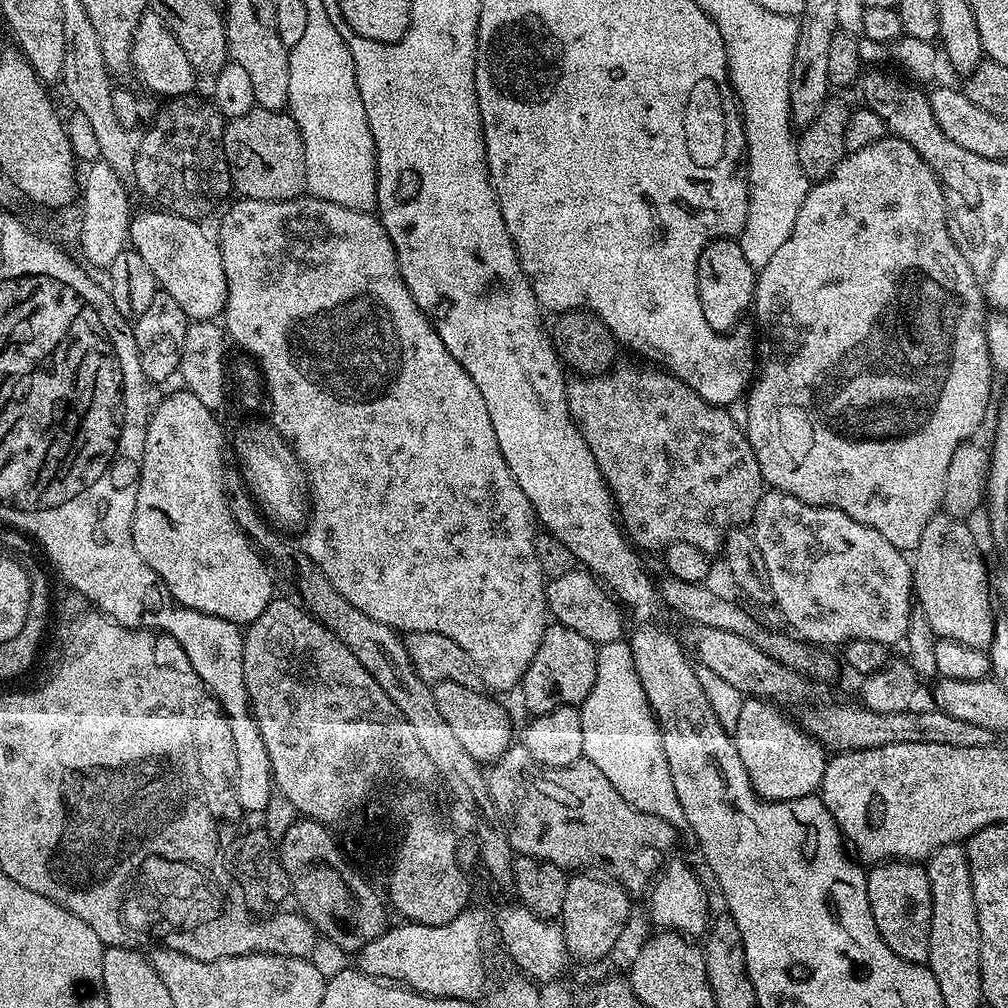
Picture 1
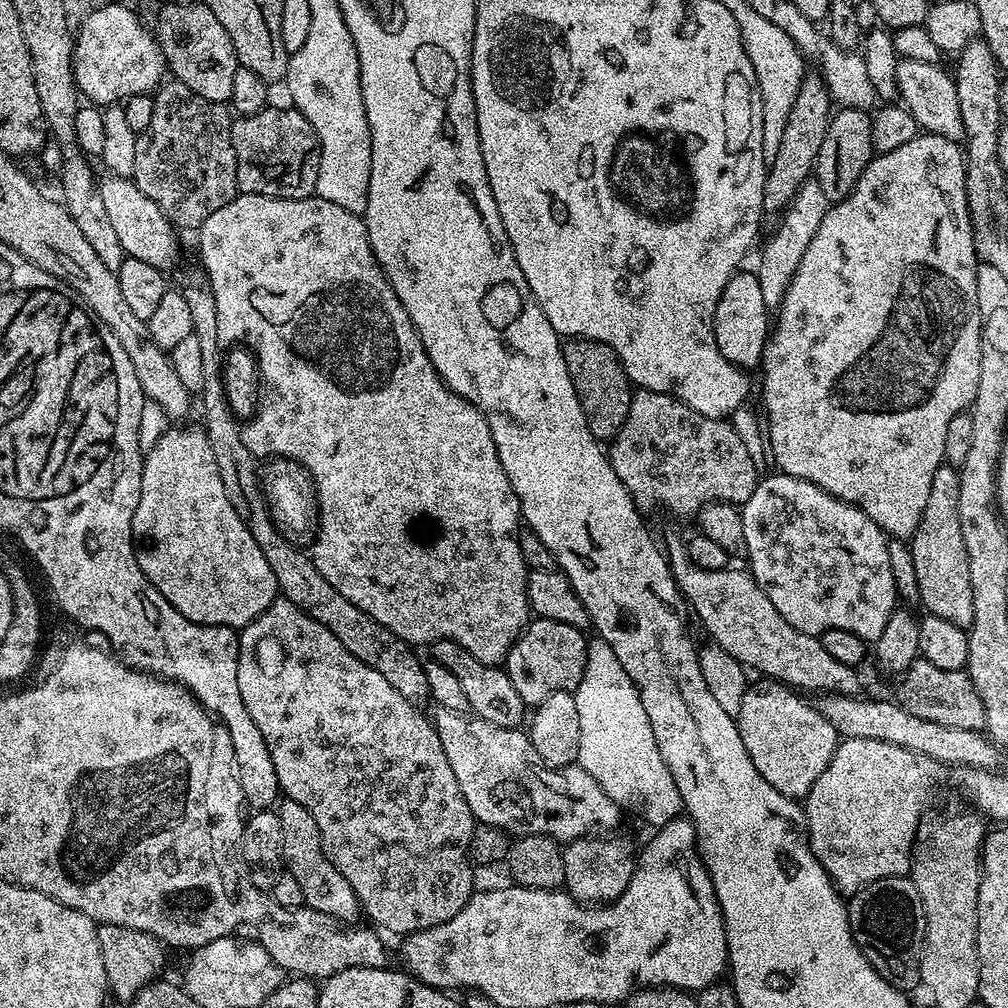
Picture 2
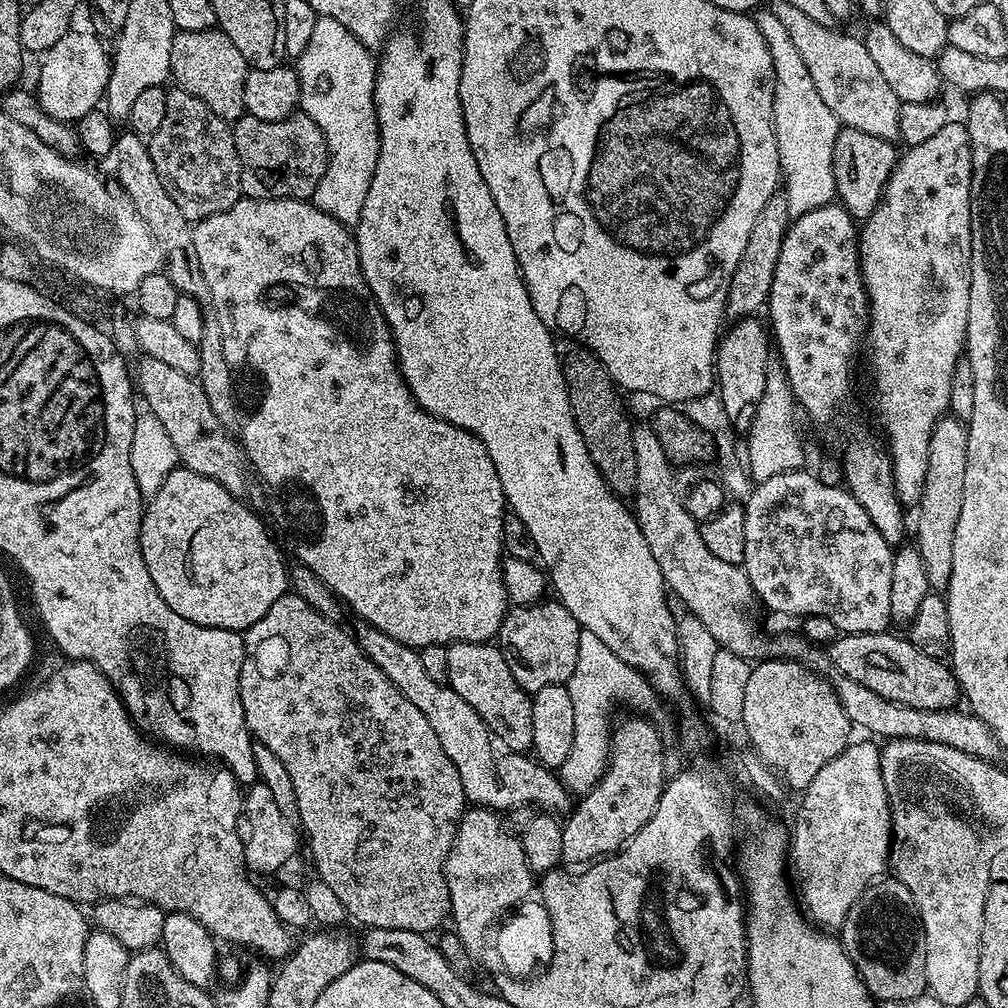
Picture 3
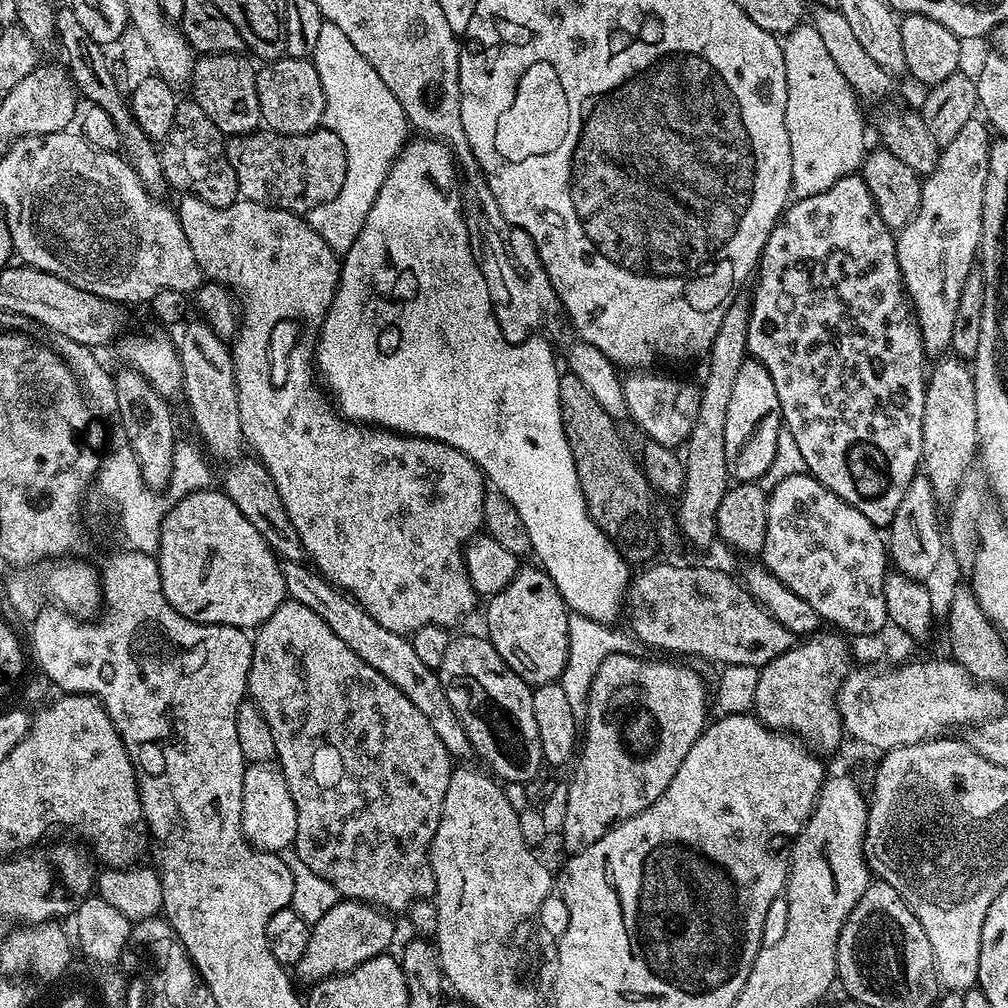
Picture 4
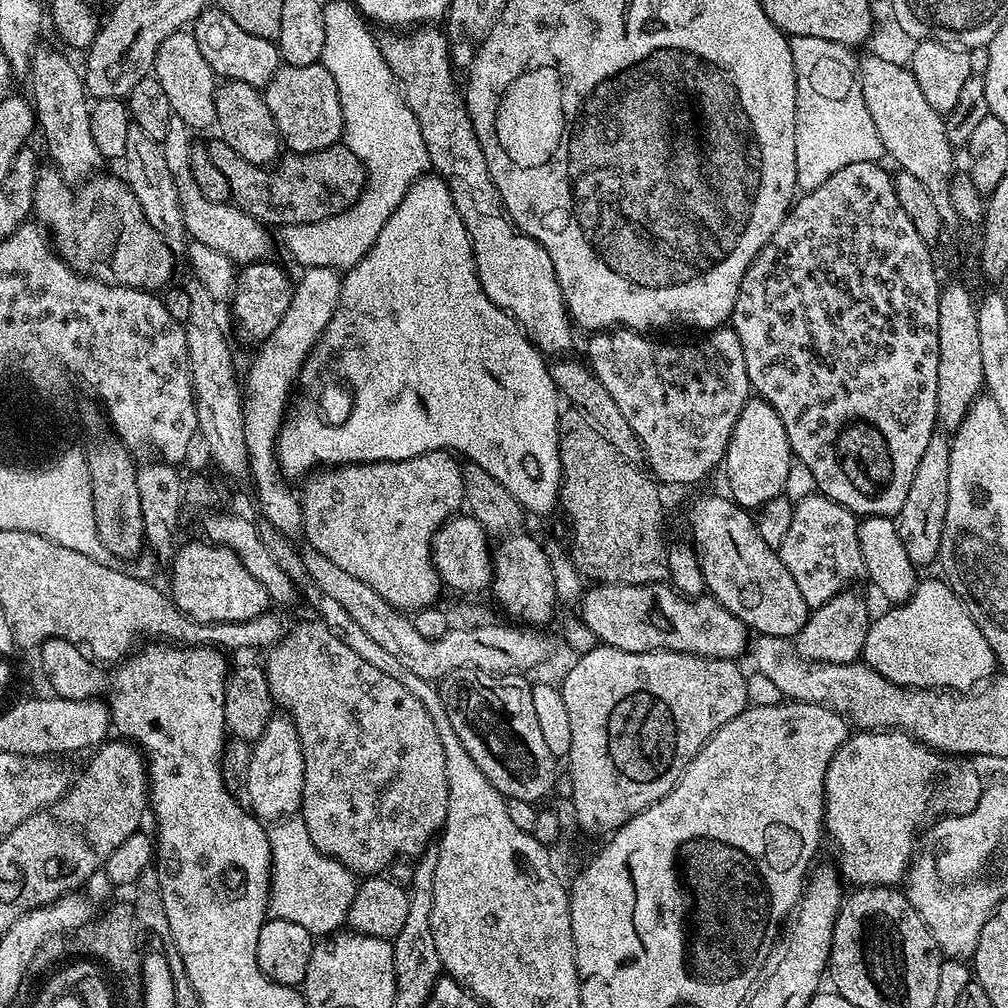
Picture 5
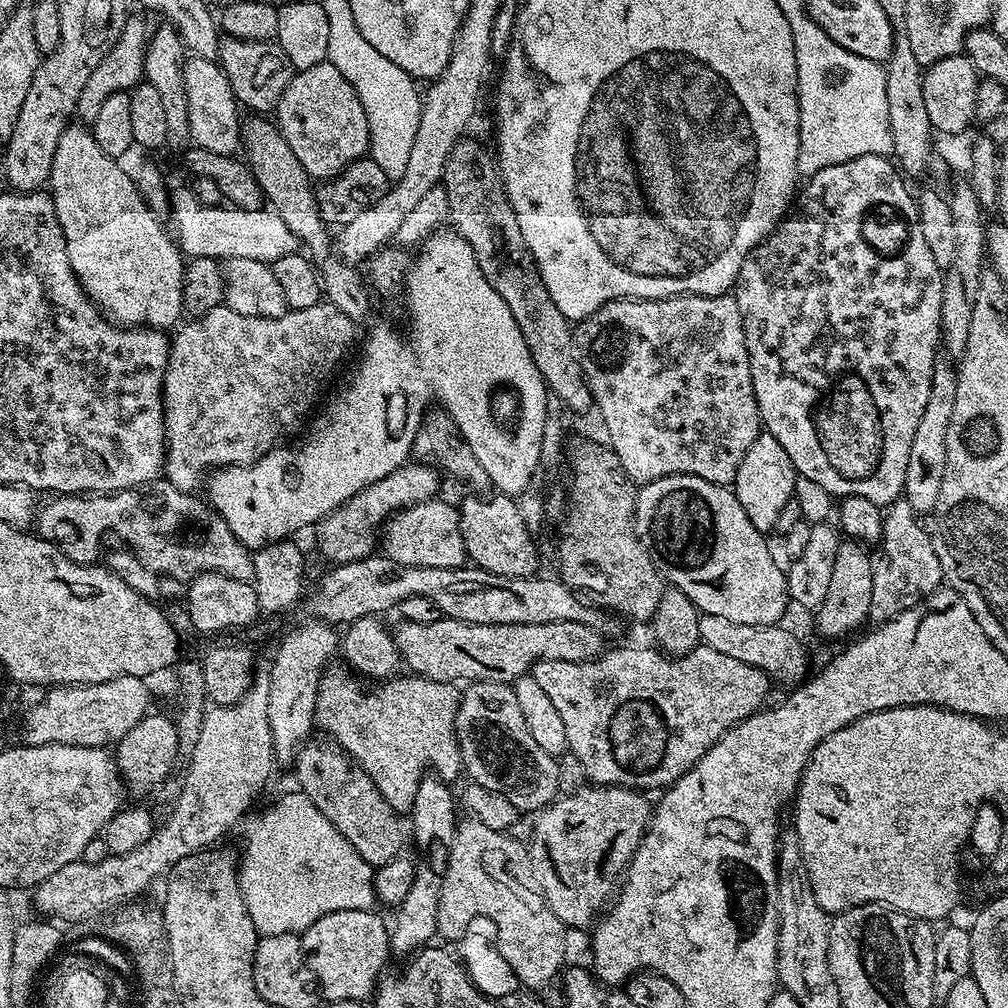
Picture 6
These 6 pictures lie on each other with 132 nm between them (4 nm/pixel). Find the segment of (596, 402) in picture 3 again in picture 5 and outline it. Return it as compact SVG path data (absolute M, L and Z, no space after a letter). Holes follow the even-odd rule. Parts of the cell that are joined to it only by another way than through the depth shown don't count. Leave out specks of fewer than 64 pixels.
M568 406L560 413L560 421L558 422L558 454L560 455L560 504L562 512L568 515L568 520L572 523L572 540L576 543L576 552L574 548L574 556L578 561L581 569L593 572L597 577L597 581L605 584L646 584L649 582L664 582L668 580L668 544L664 540L664 504L660 501L661 489L658 487L657 481L651 475L639 472L637 465L633 461L622 458L622 454L618 454L618 450L614 450L614 446L610 446L610 442L606 442L606 438L602 438L602 434L598 434L598 430L586 418L586 414L582 414L578 409Z

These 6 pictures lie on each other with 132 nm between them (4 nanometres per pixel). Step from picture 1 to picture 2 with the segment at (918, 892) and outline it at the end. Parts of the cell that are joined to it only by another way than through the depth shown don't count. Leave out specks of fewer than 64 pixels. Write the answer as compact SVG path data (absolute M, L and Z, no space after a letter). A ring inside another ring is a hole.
M891 876L890 878L882 878L881 880L875 880L870 882L864 888L861 888L859 892L855 893L847 901L848 906L848 921L850 922L850 930L852 931L852 937L854 942L862 950L862 954L870 962L870 966L874 966L874 970L878 970L878 974L882 974L882 978L886 978L886 982L890 982L890 986L901 990L909 990L915 984L921 983L920 979L920 954L924 951L924 935L926 934L926 918L924 917L924 907L922 906L922 898L918 898L918 886L914 886L914 882L908 876Z

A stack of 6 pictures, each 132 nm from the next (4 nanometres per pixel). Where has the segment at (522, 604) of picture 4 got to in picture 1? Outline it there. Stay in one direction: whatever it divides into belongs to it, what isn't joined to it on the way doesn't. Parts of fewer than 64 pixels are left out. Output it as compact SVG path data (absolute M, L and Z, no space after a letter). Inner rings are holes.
M555 622L549 623L542 634L538 654L520 679L518 692L524 695L524 704L533 717L558 710L562 706L579 706L590 694L596 677L596 649L582 634Z

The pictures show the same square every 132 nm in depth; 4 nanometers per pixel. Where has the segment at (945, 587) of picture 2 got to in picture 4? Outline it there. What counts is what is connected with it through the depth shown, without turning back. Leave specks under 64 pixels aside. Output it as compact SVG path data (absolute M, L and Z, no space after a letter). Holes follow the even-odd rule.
M944 354L939 357L936 365L931 365L926 376L924 393L926 406L922 410L922 474L934 486L934 494L941 505L951 505L952 499L958 494L960 487L966 482L964 476L968 466L977 459L978 449L978 406L974 402L974 378L972 368L955 354Z

